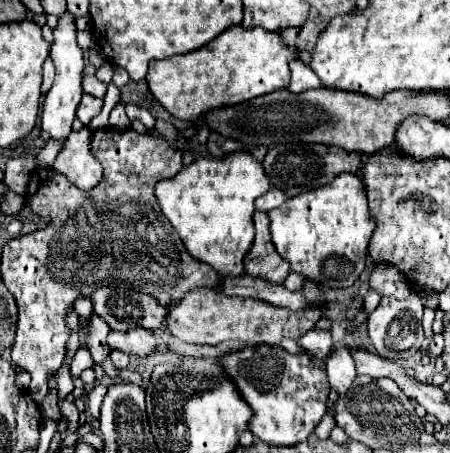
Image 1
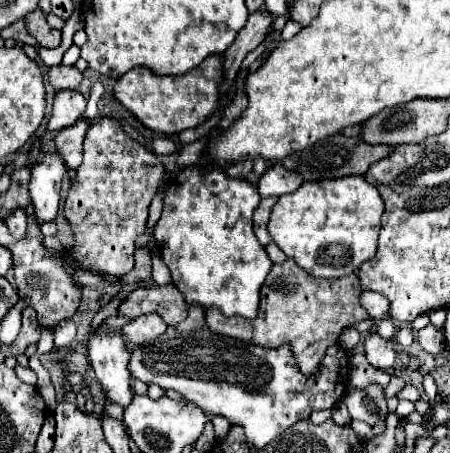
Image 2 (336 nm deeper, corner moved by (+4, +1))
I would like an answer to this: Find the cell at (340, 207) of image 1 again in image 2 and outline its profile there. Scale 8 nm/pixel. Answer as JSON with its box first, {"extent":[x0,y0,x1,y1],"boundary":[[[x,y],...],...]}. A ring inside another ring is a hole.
{"extent":[268,177,384,279],"boundary":[[[340,177],[320,183],[302,183],[298,191],[282,195],[272,209],[268,233],[276,245],[304,271],[336,279],[358,271],[376,253],[384,201],[364,177]]]}

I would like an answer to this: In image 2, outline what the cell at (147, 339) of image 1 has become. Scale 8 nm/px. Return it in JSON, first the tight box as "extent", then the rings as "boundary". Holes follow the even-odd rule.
{"extent":[122,313,166,345],"boundary":[[[150,313],[150,315],[142,315],[136,317],[134,321],[130,321],[128,325],[122,327],[122,335],[128,337],[134,345],[144,345],[154,341],[156,337],[160,337],[166,331],[166,323],[160,315]]]}

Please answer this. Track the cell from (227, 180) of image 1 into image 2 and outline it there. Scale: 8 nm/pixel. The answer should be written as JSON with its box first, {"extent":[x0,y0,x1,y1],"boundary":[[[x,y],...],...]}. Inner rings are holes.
{"extent":[156,167,272,319],"boundary":[[[186,167],[178,177],[174,177],[166,189],[164,209],[156,223],[156,243],[164,263],[170,269],[172,283],[184,295],[188,305],[200,305],[204,309],[218,307],[224,315],[240,315],[254,319],[258,315],[260,287],[270,273],[272,261],[264,247],[258,243],[252,231],[252,213],[260,203],[258,187],[244,179],[228,177],[220,167],[212,167],[208,175],[200,175],[200,167]]]}

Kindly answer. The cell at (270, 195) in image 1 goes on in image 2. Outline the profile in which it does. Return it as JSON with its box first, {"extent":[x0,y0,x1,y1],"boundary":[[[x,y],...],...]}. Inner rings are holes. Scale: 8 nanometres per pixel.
{"extent":[258,165,302,197],"boundary":[[[282,165],[270,167],[258,181],[258,191],[262,197],[270,197],[270,195],[284,195],[284,193],[292,193],[302,185],[302,177],[296,171],[288,171]]]}

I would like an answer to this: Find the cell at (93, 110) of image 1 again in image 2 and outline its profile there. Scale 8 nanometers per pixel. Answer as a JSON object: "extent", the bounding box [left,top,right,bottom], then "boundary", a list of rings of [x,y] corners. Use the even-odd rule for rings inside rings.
{"extent":[48,91,86,131],"boundary":[[[56,91],[54,97],[54,111],[48,121],[48,131],[60,131],[64,127],[74,125],[86,109],[86,99],[78,91]]]}

